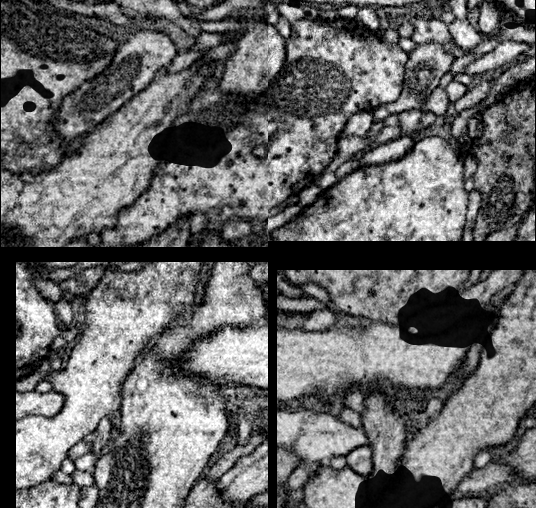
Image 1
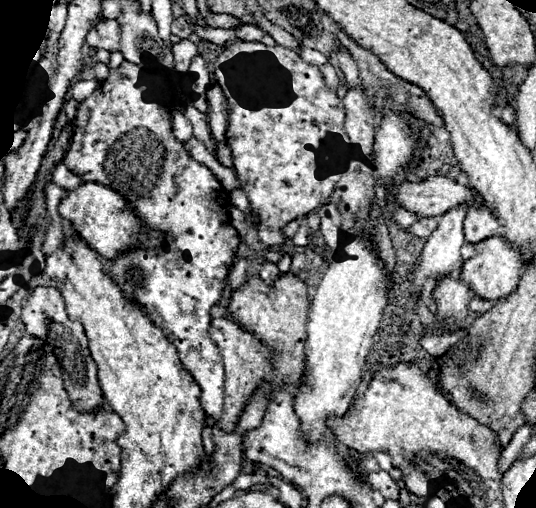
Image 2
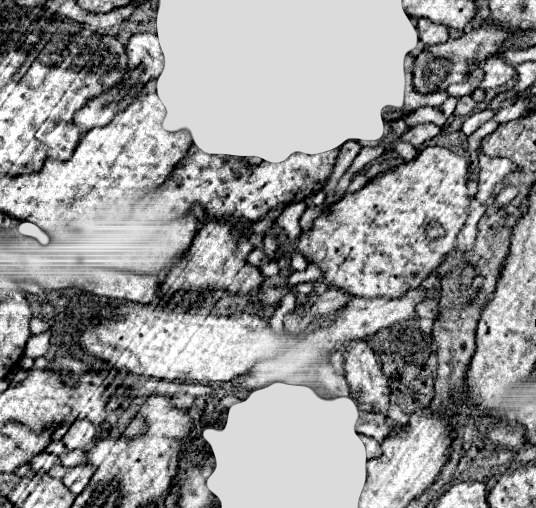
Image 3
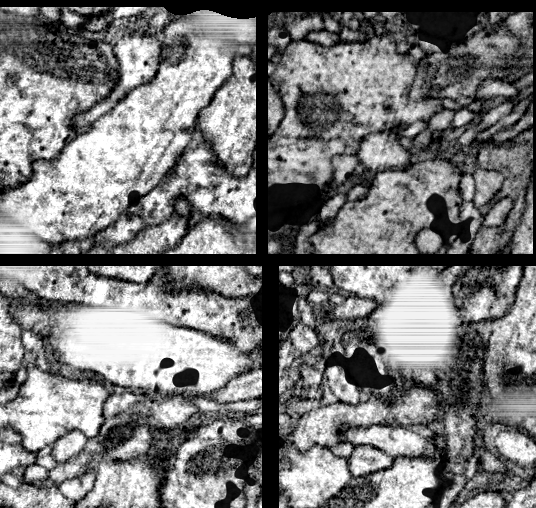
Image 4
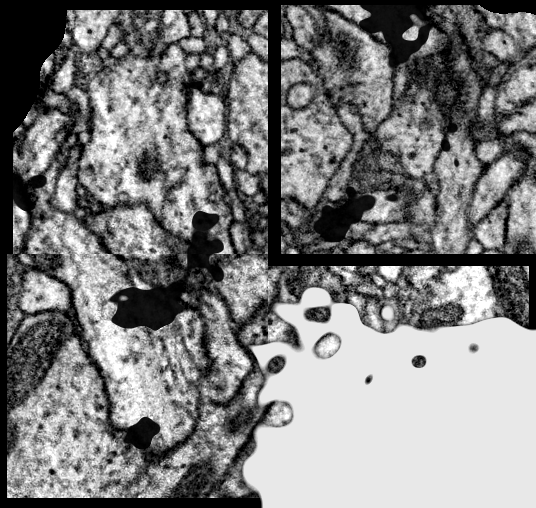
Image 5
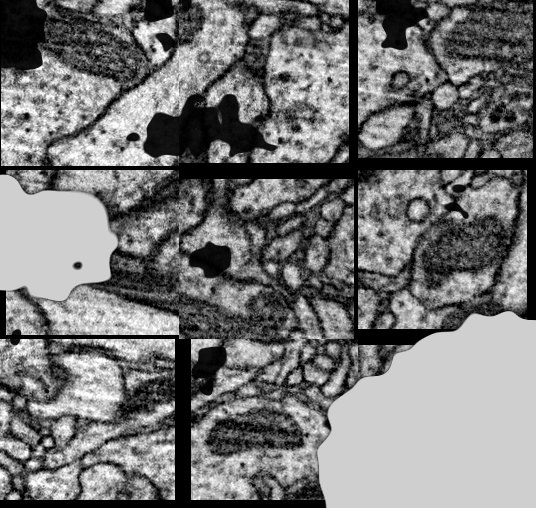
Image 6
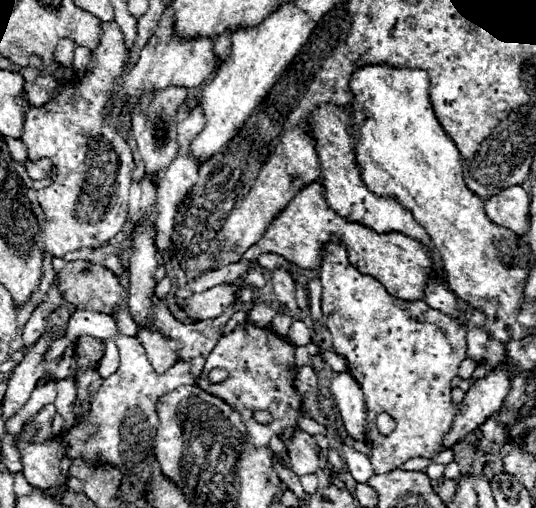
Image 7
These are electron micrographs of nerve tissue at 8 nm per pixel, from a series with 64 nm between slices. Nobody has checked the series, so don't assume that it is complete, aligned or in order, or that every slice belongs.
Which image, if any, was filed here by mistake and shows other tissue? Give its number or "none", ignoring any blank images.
none

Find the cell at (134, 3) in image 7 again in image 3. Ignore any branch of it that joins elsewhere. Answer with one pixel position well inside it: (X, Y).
(82, 431)

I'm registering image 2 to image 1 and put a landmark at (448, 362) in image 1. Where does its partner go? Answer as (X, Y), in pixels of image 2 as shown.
(407, 116)

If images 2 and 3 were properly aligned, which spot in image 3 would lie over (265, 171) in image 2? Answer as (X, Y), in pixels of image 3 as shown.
(347, 227)

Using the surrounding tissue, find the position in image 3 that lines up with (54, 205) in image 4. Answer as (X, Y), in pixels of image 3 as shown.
(66, 198)

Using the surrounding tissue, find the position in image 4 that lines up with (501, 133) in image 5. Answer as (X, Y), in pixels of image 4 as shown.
(462, 440)

